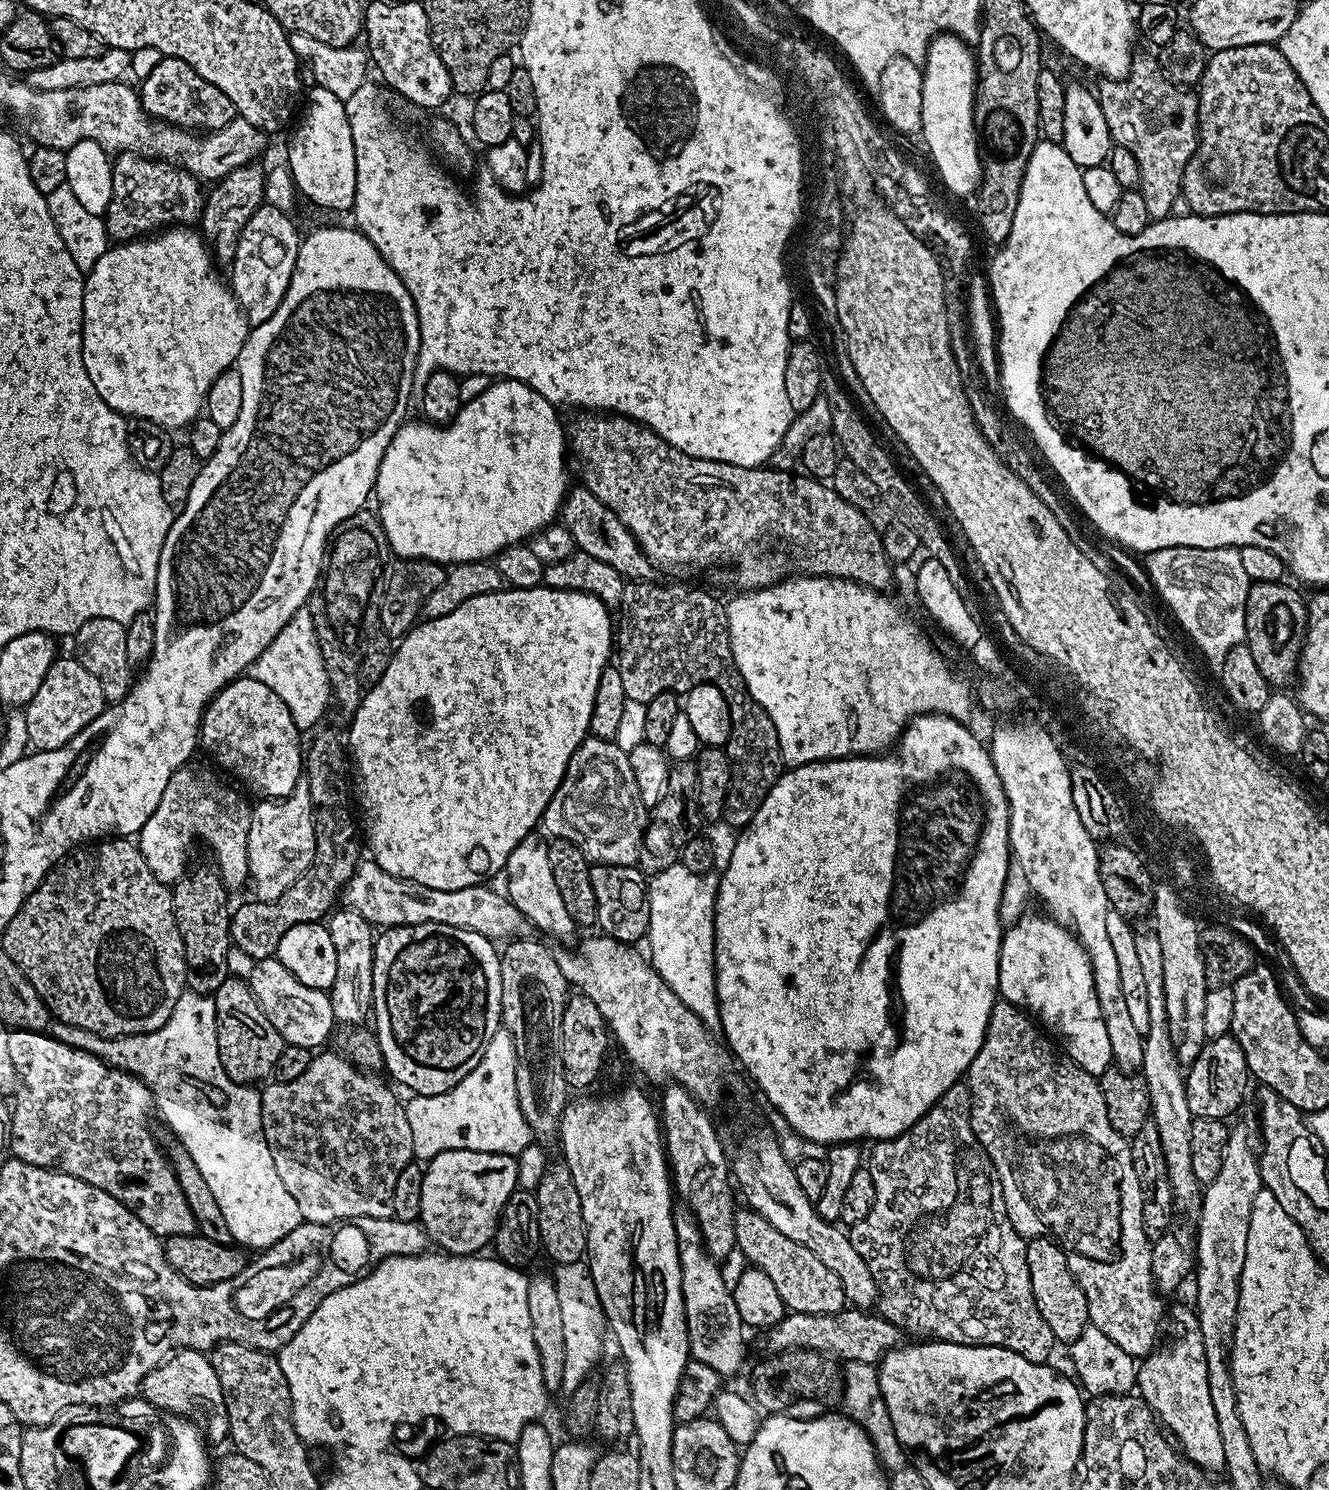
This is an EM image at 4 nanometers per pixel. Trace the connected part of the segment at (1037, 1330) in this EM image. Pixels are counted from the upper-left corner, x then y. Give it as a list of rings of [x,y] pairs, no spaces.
[[[957,1082],[938,1098],[938,1102],[926,1115],[914,1126],[907,1128],[901,1136],[895,1136],[892,1140],[881,1140],[875,1145],[872,1157],[867,1157],[866,1167],[868,1173],[874,1178],[874,1206],[866,1218],[862,1218],[857,1224],[851,1225],[850,1235],[854,1250],[862,1254],[866,1266],[870,1268],[870,1274],[878,1281],[878,1312],[891,1322],[895,1328],[905,1333],[913,1332],[916,1338],[931,1338],[936,1342],[950,1344],[993,1344],[999,1348],[1009,1348],[1022,1358],[1026,1358],[1035,1364],[1043,1364],[1049,1358],[1052,1347],[1057,1343],[1050,1326],[1038,1314],[1038,1306],[1034,1302],[1034,1290],[1030,1286],[1030,1270],[1026,1266],[1026,1250],[1028,1245],[1025,1237],[1019,1236],[1008,1217],[1006,1202],[1002,1194],[1002,1182],[986,1154],[986,1150],[980,1148],[978,1138],[972,1129],[972,1099],[967,1083]]]

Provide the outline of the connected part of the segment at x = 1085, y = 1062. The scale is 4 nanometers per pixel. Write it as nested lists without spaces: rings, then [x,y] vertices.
[[[1026,914],[1003,929],[998,966],[999,995],[1035,1017],[1049,1033],[1065,1036],[1072,1043],[1066,1048],[1066,1055],[1082,1066],[1082,1070],[1099,1078],[1107,1068],[1113,1067],[1114,1061],[1110,1034],[1106,1034],[1106,1022],[1100,1016],[1100,999],[1094,986],[1090,958],[1061,921],[1048,914],[1032,915]]]

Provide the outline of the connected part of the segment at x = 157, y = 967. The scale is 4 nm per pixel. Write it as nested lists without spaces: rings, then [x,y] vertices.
[[[104,838],[95,846],[80,846],[65,856],[45,876],[43,882],[24,899],[24,904],[18,910],[18,914],[14,914],[14,918],[10,918],[6,930],[2,933],[2,946],[6,950],[6,954],[10,954],[10,958],[18,966],[18,970],[22,970],[22,974],[30,982],[30,986],[34,986],[34,990],[38,990],[49,1013],[59,1023],[67,1024],[70,1028],[81,1028],[87,1032],[93,1032],[95,1036],[105,1038],[144,1036],[147,1032],[153,1032],[166,1026],[178,998],[185,992],[188,983],[184,943],[182,934],[176,925],[176,916],[172,912],[172,893],[169,885],[158,882],[158,878],[154,878],[150,866],[146,866],[146,862],[142,858],[140,848],[128,838]]]

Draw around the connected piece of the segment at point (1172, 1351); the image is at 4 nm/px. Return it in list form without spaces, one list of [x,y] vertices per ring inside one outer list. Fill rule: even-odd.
[[[1191,1307],[1176,1308],[1173,1312],[1171,1309],[1170,1320],[1171,1316],[1174,1323],[1180,1324],[1181,1332],[1165,1348],[1157,1347],[1139,1361],[1135,1387],[1140,1399],[1150,1405],[1157,1421],[1170,1433],[1183,1459],[1205,1473],[1216,1474],[1224,1467],[1224,1451],[1218,1434],[1218,1418],[1214,1418],[1214,1406],[1210,1403],[1200,1323]]]

